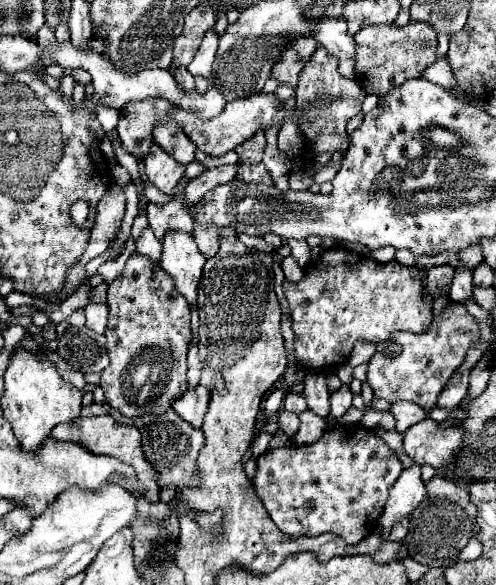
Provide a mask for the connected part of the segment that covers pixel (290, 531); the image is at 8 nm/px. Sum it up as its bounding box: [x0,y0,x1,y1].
[254,424,403,544]

